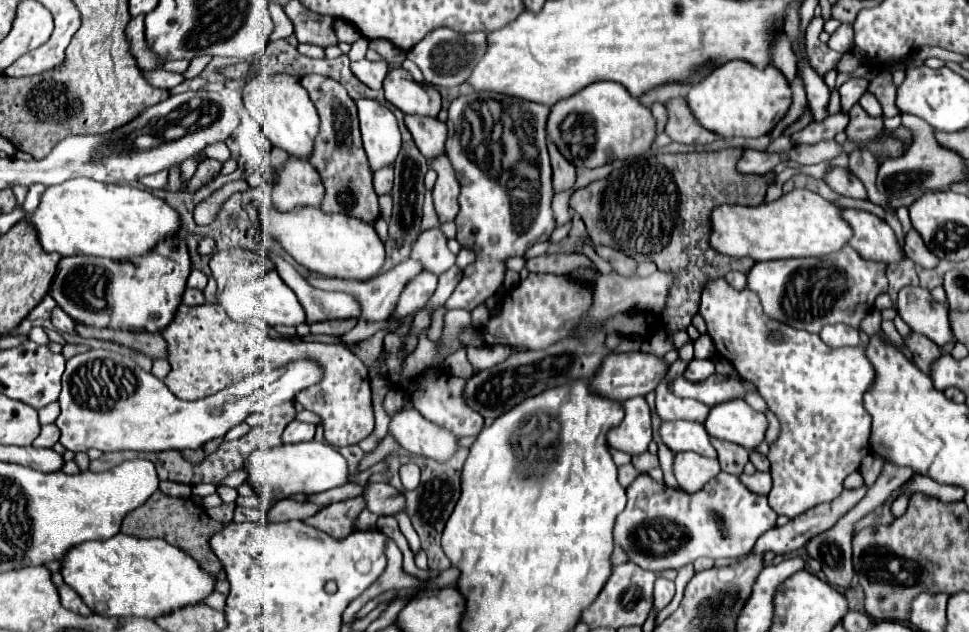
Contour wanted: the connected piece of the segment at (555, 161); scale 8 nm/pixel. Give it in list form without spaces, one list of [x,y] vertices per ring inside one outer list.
[[[549,146],[549,156],[551,156],[551,166],[553,166],[553,190],[555,194],[571,190],[575,186],[575,166],[571,162],[567,162],[559,150],[555,150],[555,146]]]

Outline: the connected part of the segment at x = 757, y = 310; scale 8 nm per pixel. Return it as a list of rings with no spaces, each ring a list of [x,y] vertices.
[[[723,278],[713,280],[705,286],[701,296],[699,314],[703,314],[707,322],[707,334],[713,338],[713,344],[721,356],[725,356],[737,372],[753,382],[759,388],[759,394],[767,402],[769,410],[779,418],[781,430],[777,440],[771,444],[767,460],[771,462],[773,488],[769,492],[769,506],[777,514],[785,514],[787,518],[795,518],[801,512],[823,504],[833,502],[841,496],[843,480],[859,470],[861,460],[869,454],[869,430],[871,422],[867,422],[867,410],[863,408],[863,396],[875,382],[875,368],[867,358],[867,346],[827,346],[819,334],[811,334],[807,330],[795,330],[787,324],[769,320],[759,306],[759,298],[751,294],[751,290],[733,290]]]

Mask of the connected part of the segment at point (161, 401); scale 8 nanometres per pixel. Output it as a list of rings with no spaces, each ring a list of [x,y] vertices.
[[[89,350],[67,360],[59,396],[61,414],[55,420],[61,430],[59,442],[71,452],[87,452],[89,448],[101,452],[195,450],[213,438],[223,438],[233,426],[245,422],[247,416],[269,412],[273,406],[291,402],[297,392],[315,384],[319,372],[315,362],[299,360],[273,372],[241,380],[231,386],[231,394],[229,390],[221,390],[219,394],[187,402],[179,400],[163,380],[135,366],[131,358],[109,350]]]

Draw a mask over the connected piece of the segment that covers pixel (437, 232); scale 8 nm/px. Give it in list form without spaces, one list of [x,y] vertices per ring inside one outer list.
[[[441,228],[425,230],[415,240],[411,258],[419,258],[419,262],[423,262],[423,270],[429,270],[437,276],[455,264],[455,254],[449,252],[447,238],[441,232]]]

